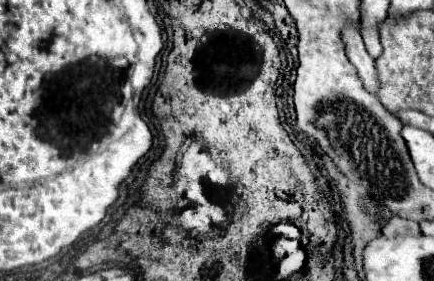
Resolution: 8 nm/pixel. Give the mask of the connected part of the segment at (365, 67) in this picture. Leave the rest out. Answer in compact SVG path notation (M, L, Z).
M346 27L342 35L344 35L344 41L348 45L348 57L350 57L352 65L358 69L358 75L364 83L364 89L372 95L378 95L380 81L378 81L378 75L376 75L374 59L366 53L362 37L358 35L358 31L354 27Z

